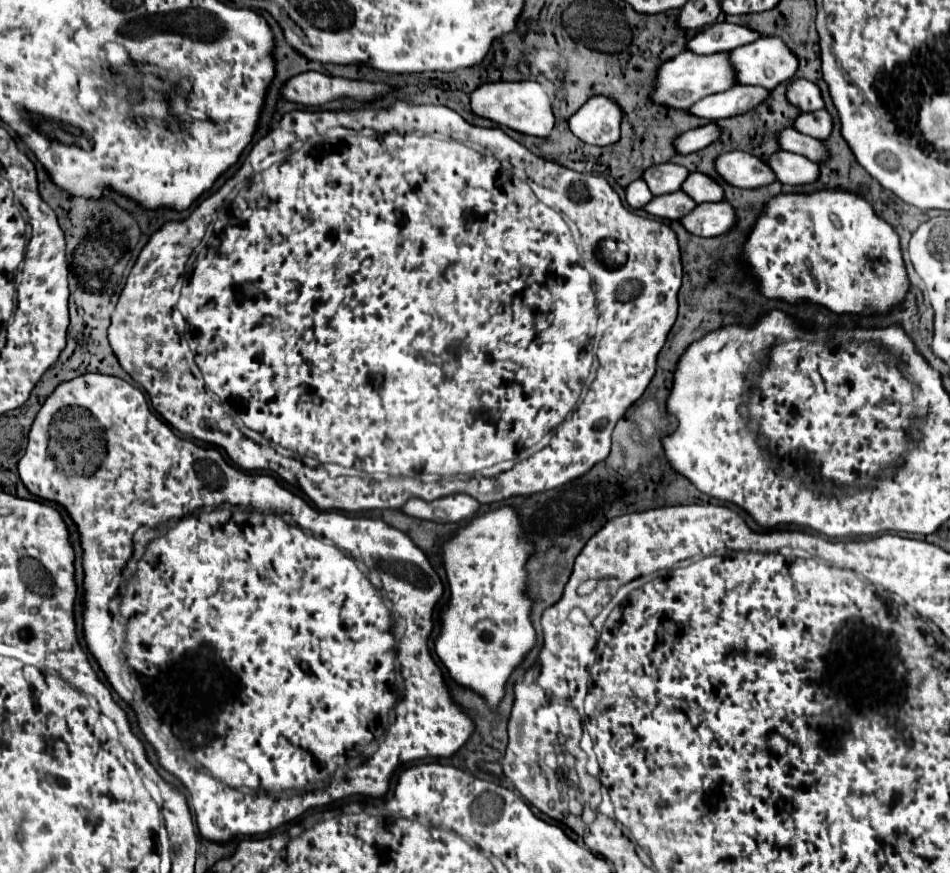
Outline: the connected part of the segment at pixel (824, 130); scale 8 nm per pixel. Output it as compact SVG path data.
M826 109L814 111L814 113L800 113L792 125L798 133L816 137L816 139L828 139L832 129L832 117Z

